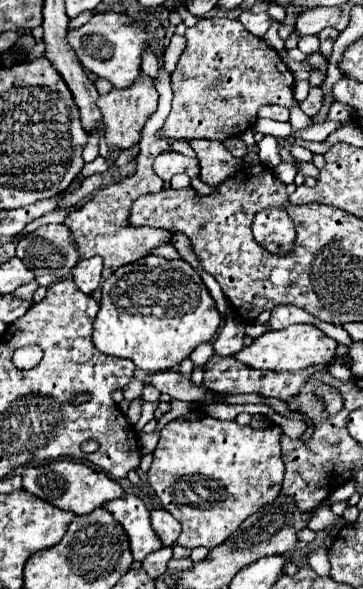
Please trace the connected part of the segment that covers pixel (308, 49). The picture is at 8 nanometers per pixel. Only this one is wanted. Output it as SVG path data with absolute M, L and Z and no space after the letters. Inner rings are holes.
M301 36L299 38L299 50L303 54L317 54L319 50L319 38L317 36Z

